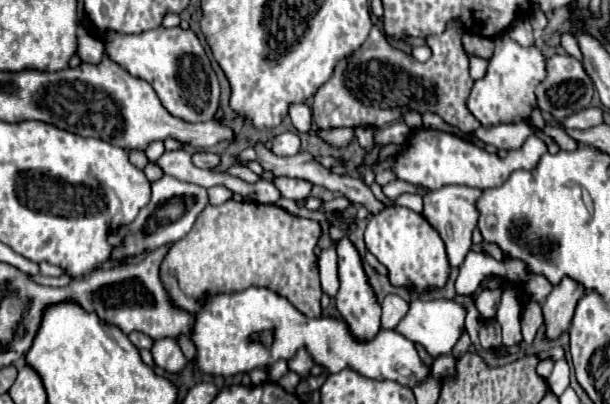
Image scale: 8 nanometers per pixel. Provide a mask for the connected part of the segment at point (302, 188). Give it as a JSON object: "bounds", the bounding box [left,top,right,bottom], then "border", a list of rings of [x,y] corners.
{"bounds":[272,176,312,200],"border":[[[278,176],[272,180],[272,184],[282,192],[284,198],[290,200],[302,200],[310,196],[312,184],[306,180],[298,180],[298,178],[286,178],[286,176]]]}

